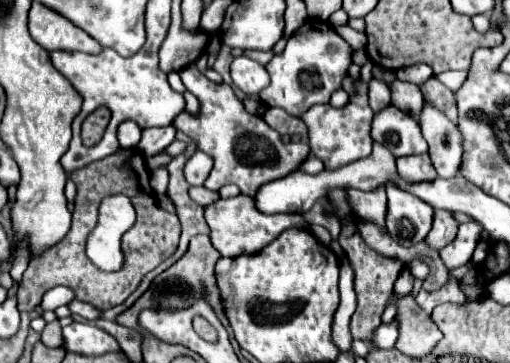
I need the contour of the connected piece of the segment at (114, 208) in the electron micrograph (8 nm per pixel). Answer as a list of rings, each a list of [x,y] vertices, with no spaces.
[[[108,195],[100,203],[98,223],[88,235],[86,255],[102,271],[118,271],[124,263],[120,239],[134,225],[136,213],[126,195]]]

